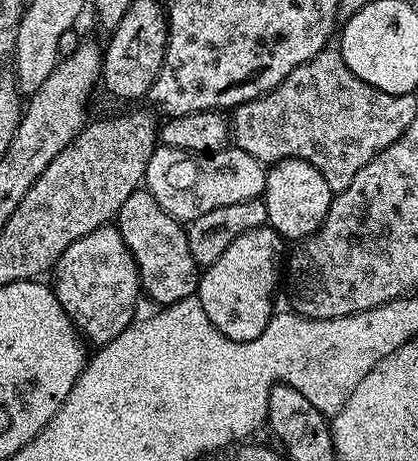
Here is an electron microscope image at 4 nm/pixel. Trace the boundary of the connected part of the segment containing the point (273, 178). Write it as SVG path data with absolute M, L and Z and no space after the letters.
M283 159L271 164L264 176L263 200L268 214L267 226L279 233L284 241L308 239L319 231L332 204L334 192L314 165L301 159Z

